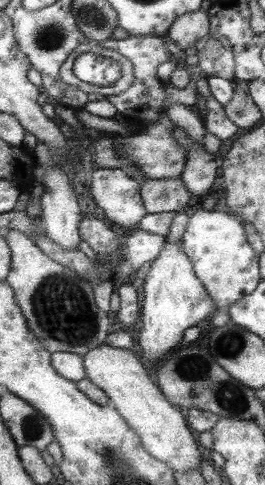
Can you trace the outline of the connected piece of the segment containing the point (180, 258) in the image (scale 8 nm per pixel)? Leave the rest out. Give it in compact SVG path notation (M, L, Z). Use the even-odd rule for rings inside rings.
M166 243L160 257L150 265L144 279L144 305L142 305L142 331L140 347L146 359L162 359L184 341L186 331L212 317L216 311L216 301L212 299L208 287L196 273L196 265L184 251L184 243Z

